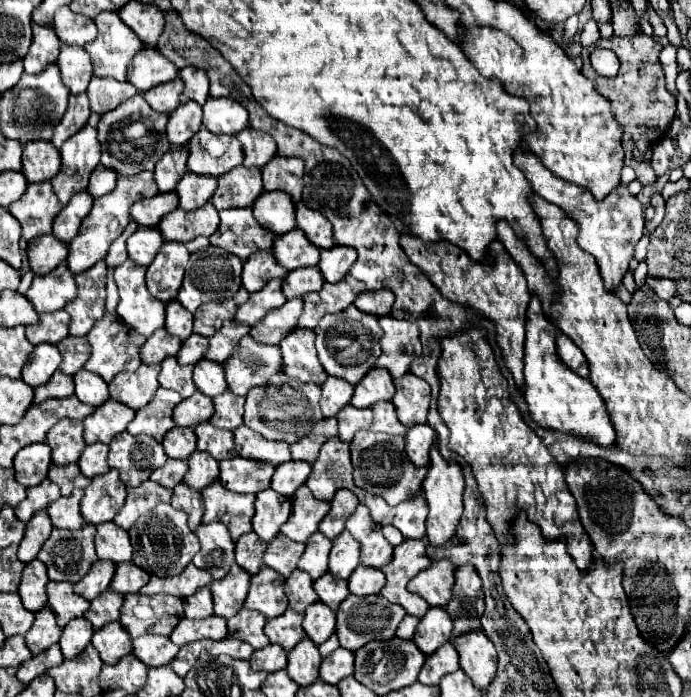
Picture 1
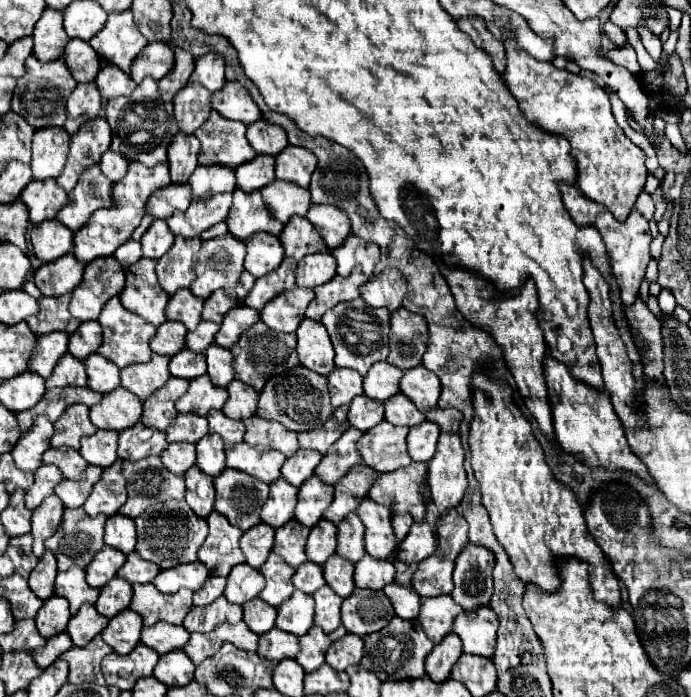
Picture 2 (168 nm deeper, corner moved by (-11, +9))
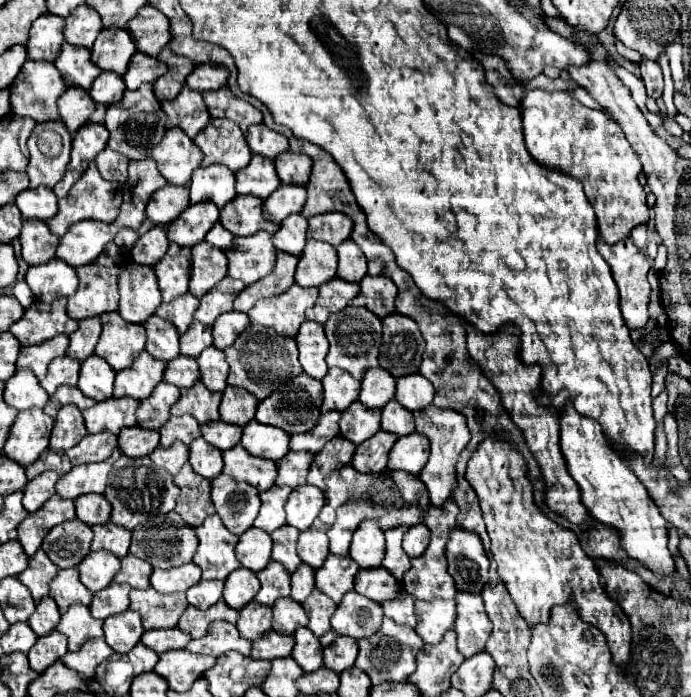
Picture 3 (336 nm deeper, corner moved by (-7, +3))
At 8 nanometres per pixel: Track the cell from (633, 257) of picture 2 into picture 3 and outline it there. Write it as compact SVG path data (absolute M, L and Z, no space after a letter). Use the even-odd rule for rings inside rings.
M603 238L597 240L597 250L601 252L601 256L605 258L605 262L611 266L611 272L613 272L613 278L615 278L615 284L619 288L619 296L621 296L621 312L623 312L623 320L627 324L629 330L635 330L635 328L643 328L649 320L649 314L647 314L647 304L649 304L649 292L651 292L651 286L647 282L647 272L651 268L651 258L639 250L631 238L625 238L623 242L617 242L615 246L609 246L607 242L603 242Z

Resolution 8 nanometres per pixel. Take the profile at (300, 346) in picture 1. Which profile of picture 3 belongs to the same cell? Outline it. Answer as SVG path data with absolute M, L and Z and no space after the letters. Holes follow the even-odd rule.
M303 322L299 334L295 336L299 348L299 362L303 370L311 376L321 380L327 374L325 356L329 350L329 342L325 338L323 326L317 322Z

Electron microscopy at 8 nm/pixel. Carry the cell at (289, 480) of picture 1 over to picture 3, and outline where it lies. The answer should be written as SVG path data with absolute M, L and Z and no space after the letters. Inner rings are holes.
M289 452L285 458L277 462L277 486L303 486L307 482L307 472L313 464L311 452Z

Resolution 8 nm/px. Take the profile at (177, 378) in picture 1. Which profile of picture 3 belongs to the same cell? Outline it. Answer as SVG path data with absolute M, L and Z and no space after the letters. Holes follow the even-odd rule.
M179 356L171 362L167 362L165 374L163 374L163 382L169 382L177 388L189 388L199 380L199 366L195 358L187 358L187 356Z

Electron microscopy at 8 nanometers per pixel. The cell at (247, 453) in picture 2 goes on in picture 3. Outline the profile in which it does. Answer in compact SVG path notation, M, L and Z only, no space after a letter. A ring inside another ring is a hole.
M241 444L231 450L225 450L223 460L225 460L223 474L229 474L239 482L249 482L259 492L269 490L275 484L277 464L271 460L263 460L247 454L247 450L243 450Z

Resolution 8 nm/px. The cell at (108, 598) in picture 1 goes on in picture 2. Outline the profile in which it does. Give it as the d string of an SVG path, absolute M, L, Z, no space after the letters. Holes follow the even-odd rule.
M113 578L109 580L101 590L99 590L99 598L95 602L95 608L107 616L107 618L113 618L115 614L119 614L121 610L125 610L131 602L131 596L133 596L133 590L131 590L131 584L123 578Z

